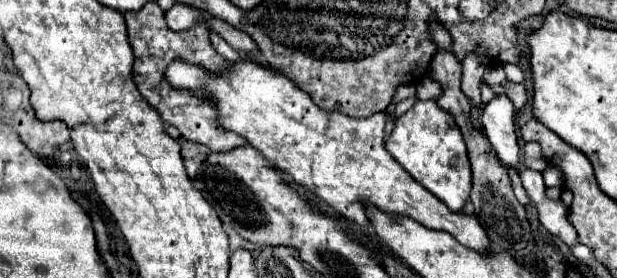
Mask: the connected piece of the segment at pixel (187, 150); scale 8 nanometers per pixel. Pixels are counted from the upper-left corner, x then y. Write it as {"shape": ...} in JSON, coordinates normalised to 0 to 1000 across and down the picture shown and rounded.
{"shape":[[[277,460],[277,489],[284,489],[293,518],[293,554],[297,554],[297,576],[300,576],[300,604],[306,619],[310,640],[319,633],[319,612],[326,597],[326,583],[332,583],[332,561],[339,554],[339,532],[332,518],[323,518],[323,511],[306,511],[300,504],[284,460]]]}

